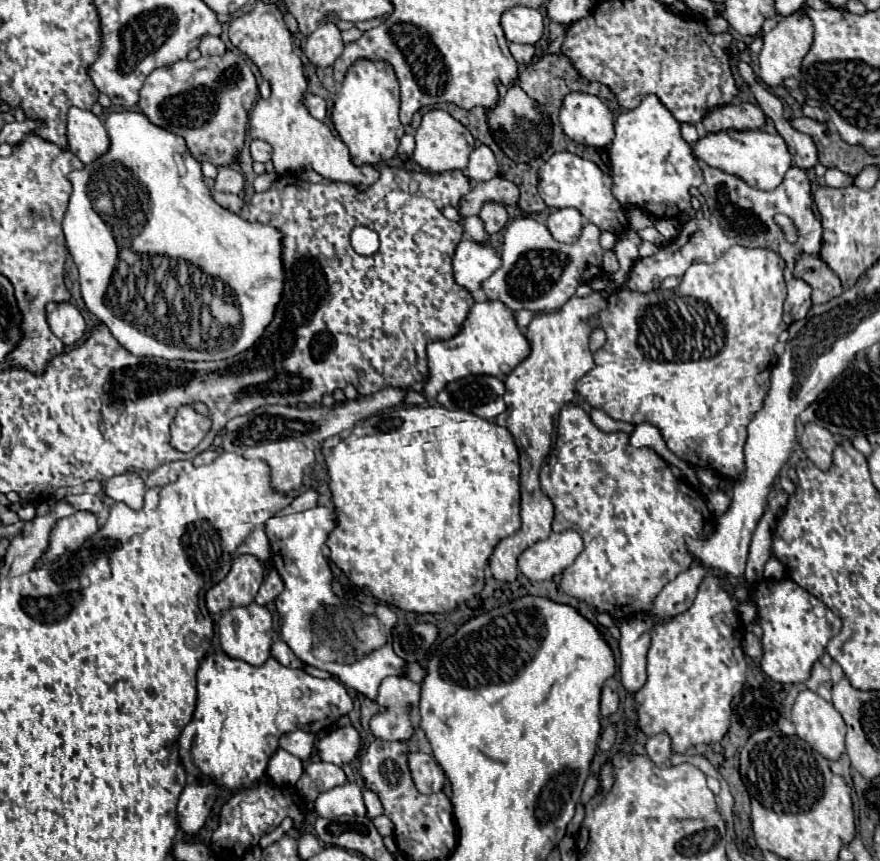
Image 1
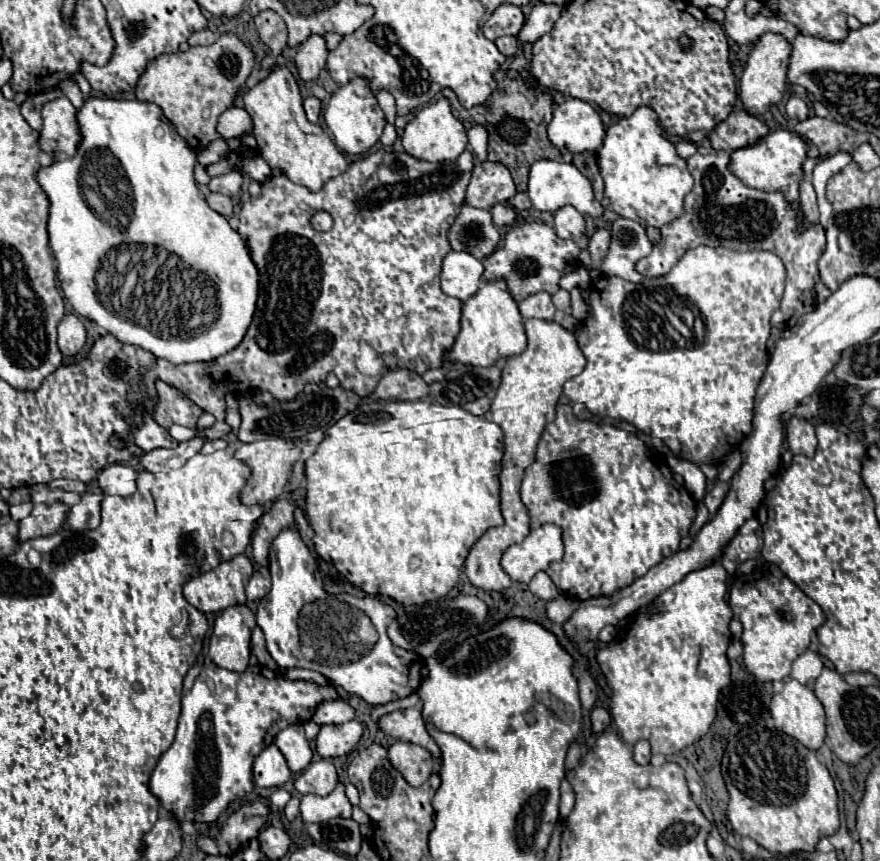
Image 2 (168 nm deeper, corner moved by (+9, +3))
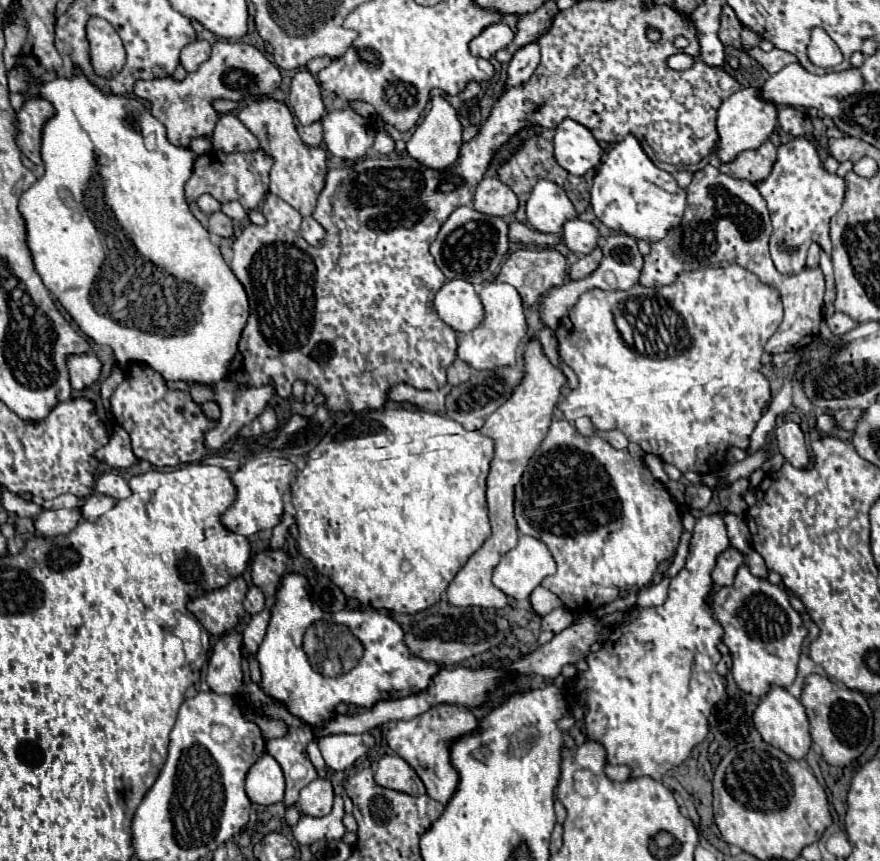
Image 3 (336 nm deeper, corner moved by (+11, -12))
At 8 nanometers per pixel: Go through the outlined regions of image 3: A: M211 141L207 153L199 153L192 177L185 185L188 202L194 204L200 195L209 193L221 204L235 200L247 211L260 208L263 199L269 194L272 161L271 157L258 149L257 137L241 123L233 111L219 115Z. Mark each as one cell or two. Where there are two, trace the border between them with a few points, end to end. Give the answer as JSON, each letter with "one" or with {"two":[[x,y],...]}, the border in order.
{"A":{"two":[[209,149],[227,152],[248,152],[257,149]]}}

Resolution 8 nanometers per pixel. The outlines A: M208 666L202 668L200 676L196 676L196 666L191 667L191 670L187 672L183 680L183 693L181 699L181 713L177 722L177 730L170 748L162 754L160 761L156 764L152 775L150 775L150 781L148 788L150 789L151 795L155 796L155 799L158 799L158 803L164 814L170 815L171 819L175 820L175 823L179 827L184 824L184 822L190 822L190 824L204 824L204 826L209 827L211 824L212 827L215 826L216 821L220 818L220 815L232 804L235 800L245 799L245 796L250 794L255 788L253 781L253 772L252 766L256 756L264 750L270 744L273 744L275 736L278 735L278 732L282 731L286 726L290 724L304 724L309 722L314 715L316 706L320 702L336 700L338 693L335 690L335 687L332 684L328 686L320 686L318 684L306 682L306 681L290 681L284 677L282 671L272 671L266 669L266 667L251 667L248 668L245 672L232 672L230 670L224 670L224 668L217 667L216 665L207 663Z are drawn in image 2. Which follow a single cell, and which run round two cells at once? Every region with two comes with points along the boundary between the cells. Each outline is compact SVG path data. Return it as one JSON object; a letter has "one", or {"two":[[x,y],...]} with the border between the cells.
{"A":"one"}

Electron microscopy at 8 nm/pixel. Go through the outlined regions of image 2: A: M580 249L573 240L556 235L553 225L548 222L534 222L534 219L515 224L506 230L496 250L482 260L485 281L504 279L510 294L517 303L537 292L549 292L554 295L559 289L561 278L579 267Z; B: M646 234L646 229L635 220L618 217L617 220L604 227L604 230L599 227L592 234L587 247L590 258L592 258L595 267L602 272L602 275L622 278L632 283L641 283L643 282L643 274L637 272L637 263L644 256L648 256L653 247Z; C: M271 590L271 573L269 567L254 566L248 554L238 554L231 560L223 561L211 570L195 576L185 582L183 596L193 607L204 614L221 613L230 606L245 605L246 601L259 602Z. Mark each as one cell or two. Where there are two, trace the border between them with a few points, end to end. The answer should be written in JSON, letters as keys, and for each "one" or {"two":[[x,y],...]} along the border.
{"A":"one","B":{"two":[[607,227],[609,246],[601,259],[594,264]]},"C":{"two":[[255,566],[244,586],[244,595],[247,599]]}}

